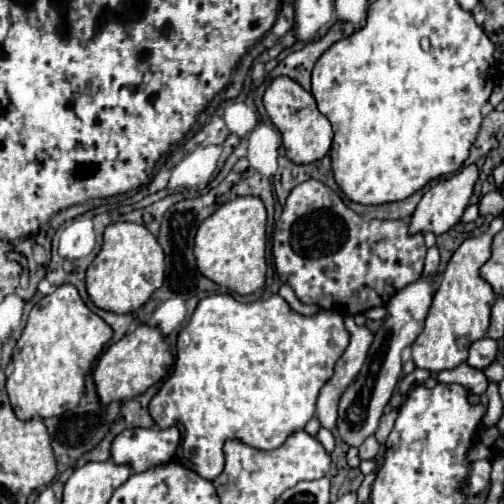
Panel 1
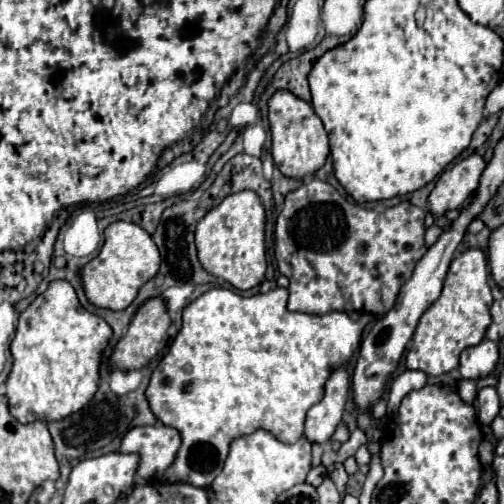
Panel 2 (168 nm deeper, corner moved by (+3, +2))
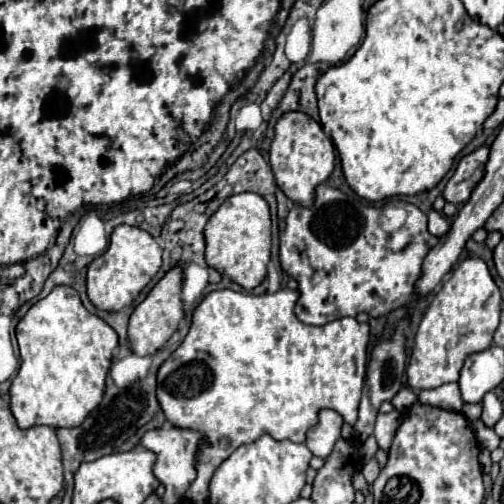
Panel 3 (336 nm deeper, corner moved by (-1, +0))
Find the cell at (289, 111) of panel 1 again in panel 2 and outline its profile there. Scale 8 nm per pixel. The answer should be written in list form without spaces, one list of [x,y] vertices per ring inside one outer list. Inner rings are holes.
[[[276,91],[268,101],[268,121],[272,131],[272,157],[286,177],[306,177],[324,165],[330,153],[328,133],[310,103],[290,91]]]

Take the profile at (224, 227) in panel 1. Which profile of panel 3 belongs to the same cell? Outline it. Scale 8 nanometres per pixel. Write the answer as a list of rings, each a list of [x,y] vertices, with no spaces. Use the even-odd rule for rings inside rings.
[[[258,193],[232,195],[210,217],[206,235],[206,263],[228,275],[244,289],[258,287],[266,277],[266,265],[270,261],[270,209]]]

